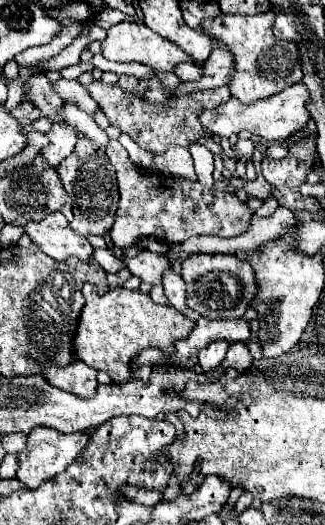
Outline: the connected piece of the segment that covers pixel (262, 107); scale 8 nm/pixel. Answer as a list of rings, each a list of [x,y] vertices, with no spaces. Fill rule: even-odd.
[[[295,83],[293,87],[287,87],[285,91],[273,95],[269,99],[261,99],[257,103],[251,103],[251,105],[245,105],[239,99],[231,97],[227,103],[221,103],[211,111],[203,111],[199,115],[199,121],[207,131],[211,131],[213,135],[219,135],[221,139],[237,135],[241,131],[249,131],[251,135],[257,135],[263,141],[281,141],[305,127],[305,123],[309,121],[307,103],[309,103],[307,87],[301,83]]]

